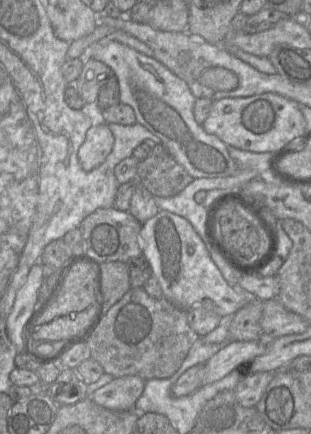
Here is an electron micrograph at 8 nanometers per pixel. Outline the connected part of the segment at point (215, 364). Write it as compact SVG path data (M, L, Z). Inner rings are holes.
M266 340L235 341L228 343L214 354L205 364L203 370L203 385L210 385L221 380L233 370L240 370L243 366L249 369L256 357L266 351Z

